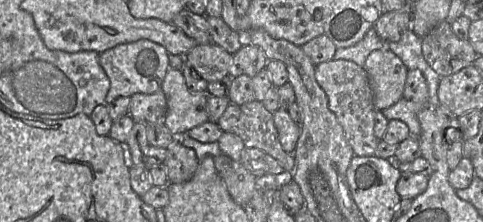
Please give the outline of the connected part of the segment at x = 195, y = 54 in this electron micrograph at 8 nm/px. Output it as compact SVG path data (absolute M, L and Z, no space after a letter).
M213 43L198 44L184 56L184 61L210 83L229 75L232 54Z

